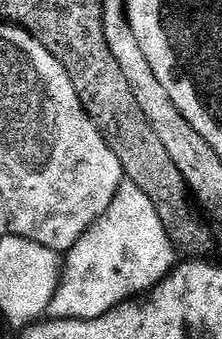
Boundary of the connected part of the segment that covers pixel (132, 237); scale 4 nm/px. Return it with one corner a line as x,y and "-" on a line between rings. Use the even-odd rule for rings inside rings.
125,180
110,207
83,239
66,254
66,268
50,303
47,316
54,321
89,321
106,315
124,301
156,288
177,264
178,250
168,237
154,203

